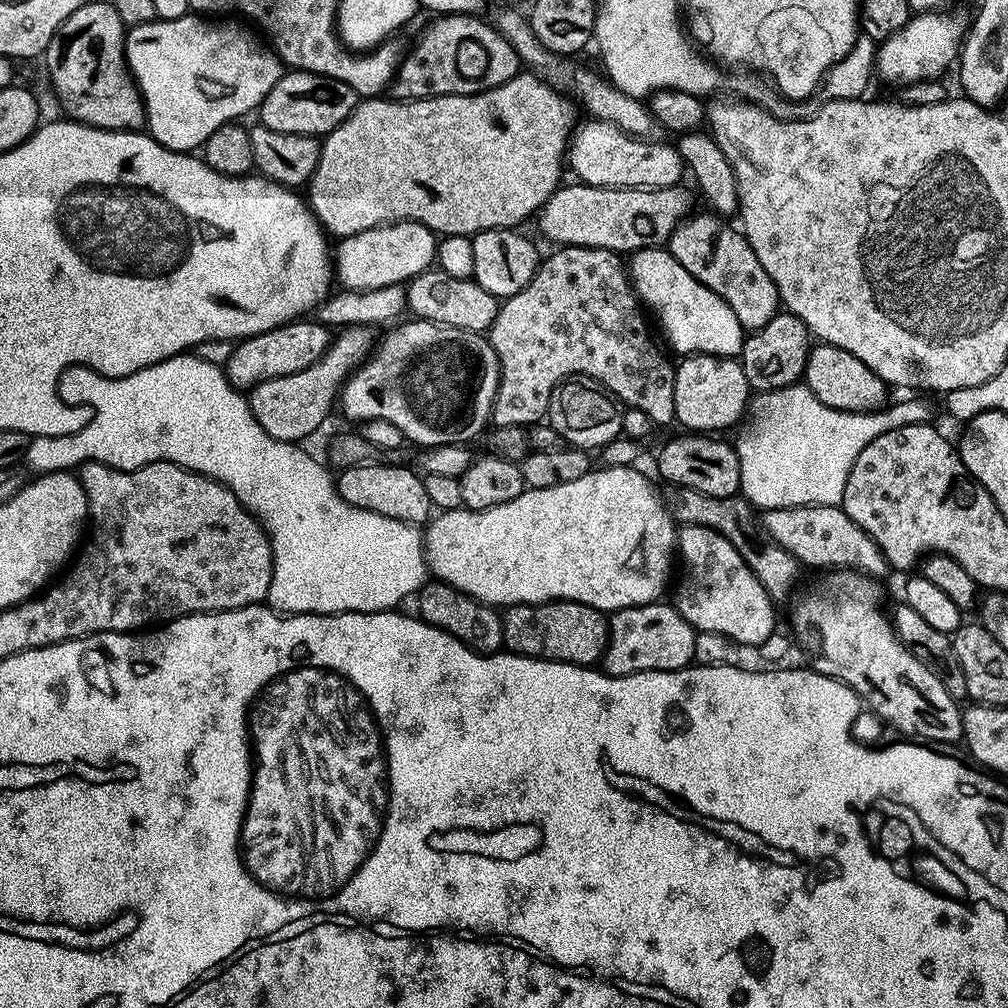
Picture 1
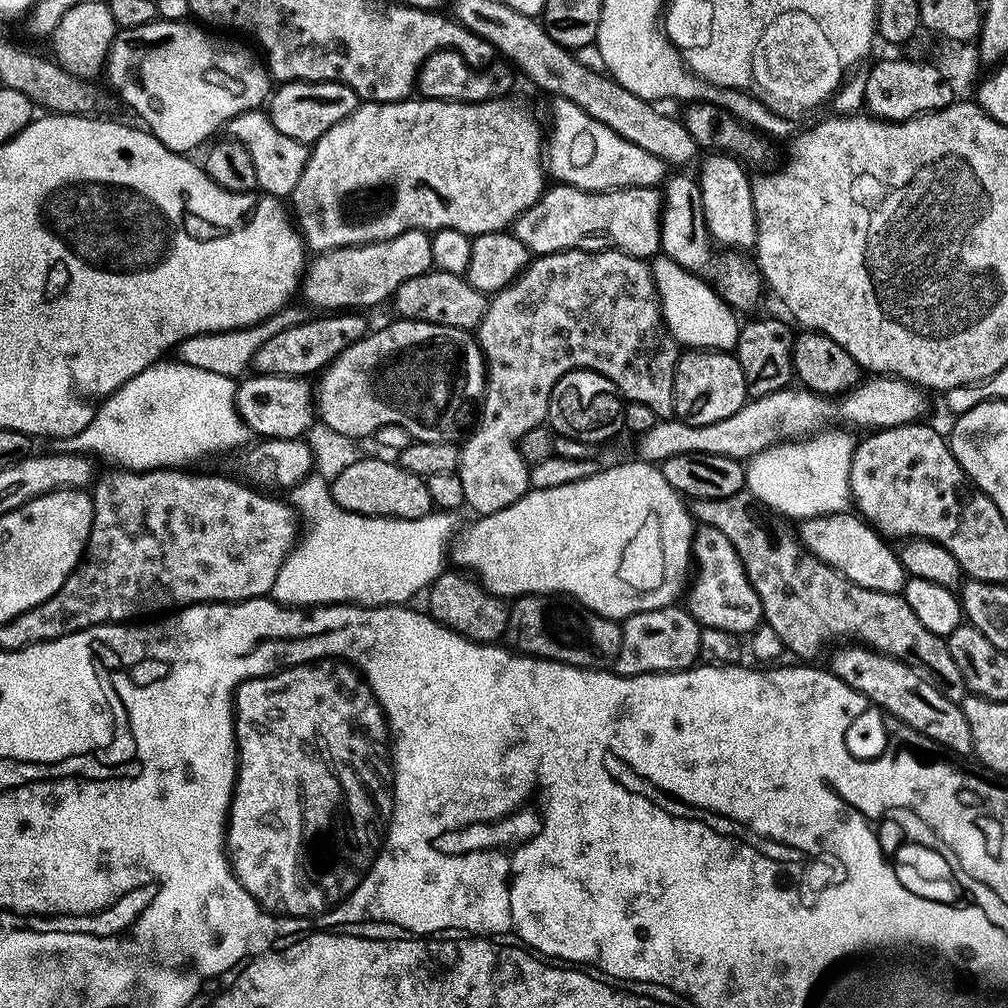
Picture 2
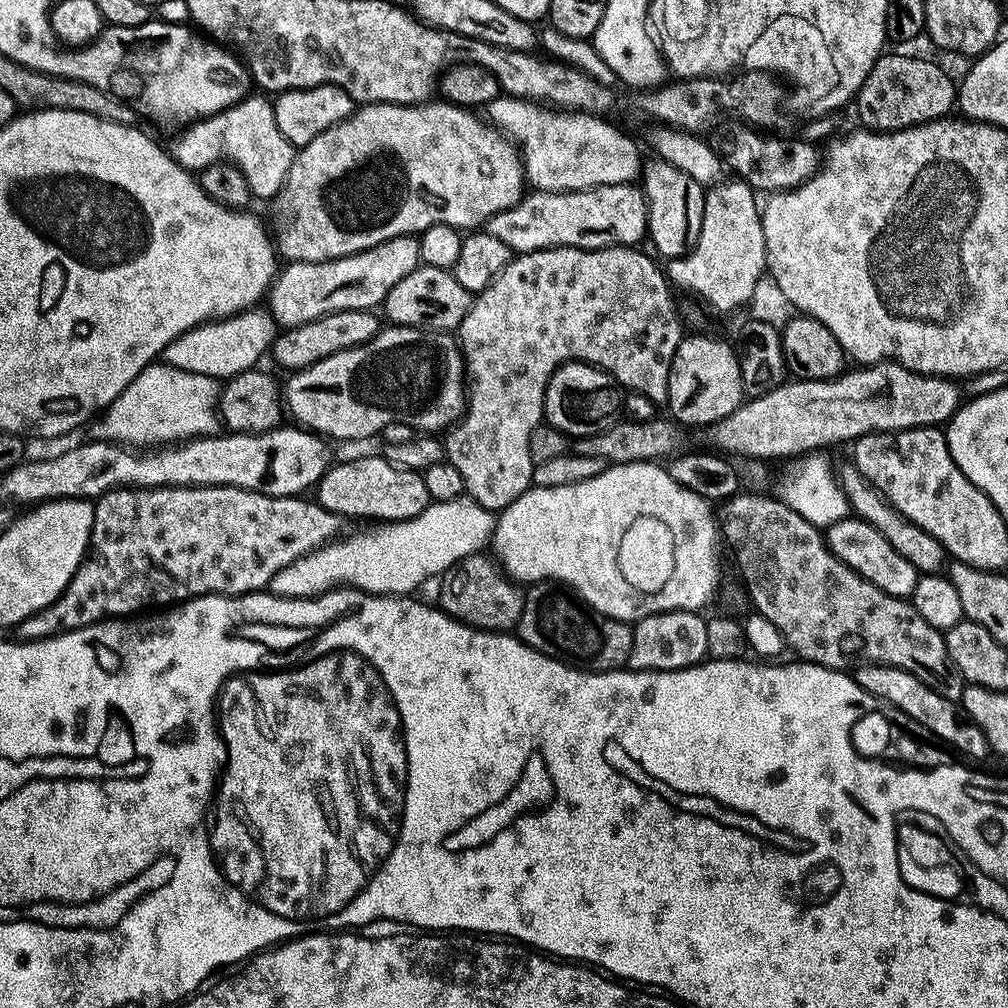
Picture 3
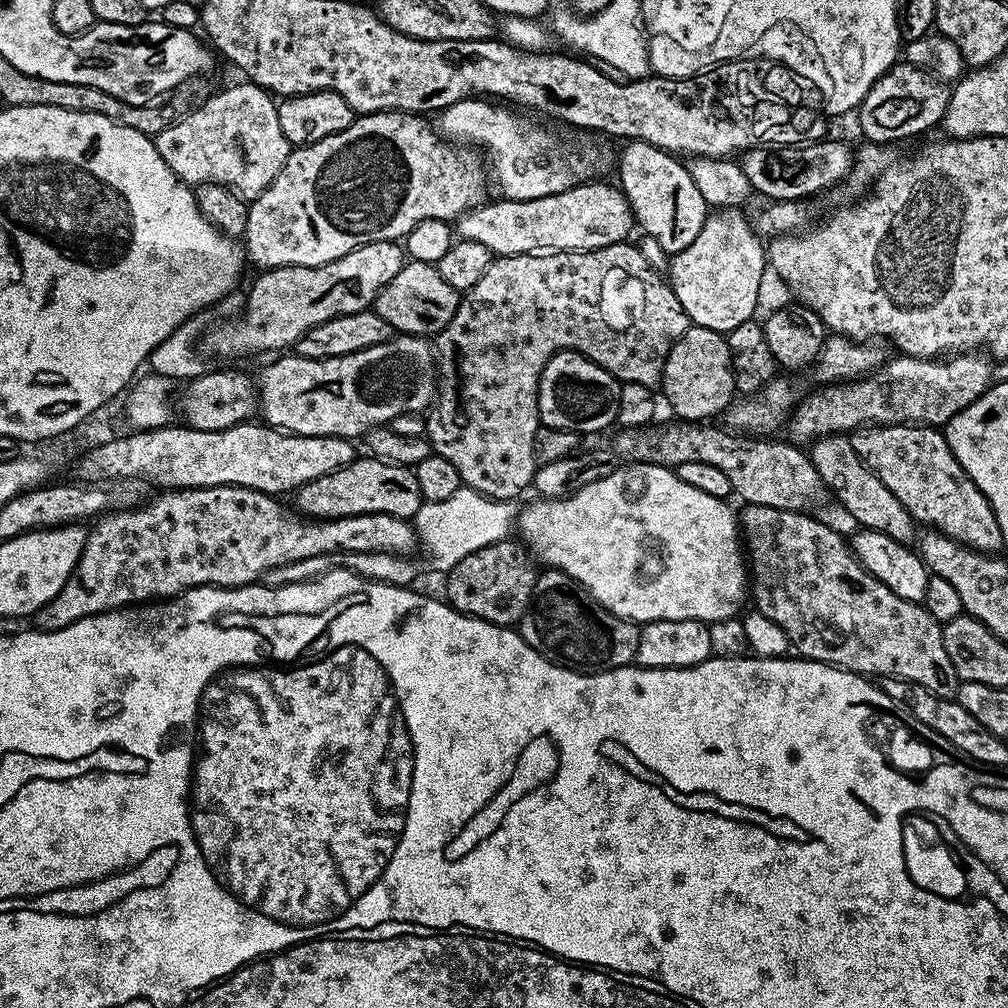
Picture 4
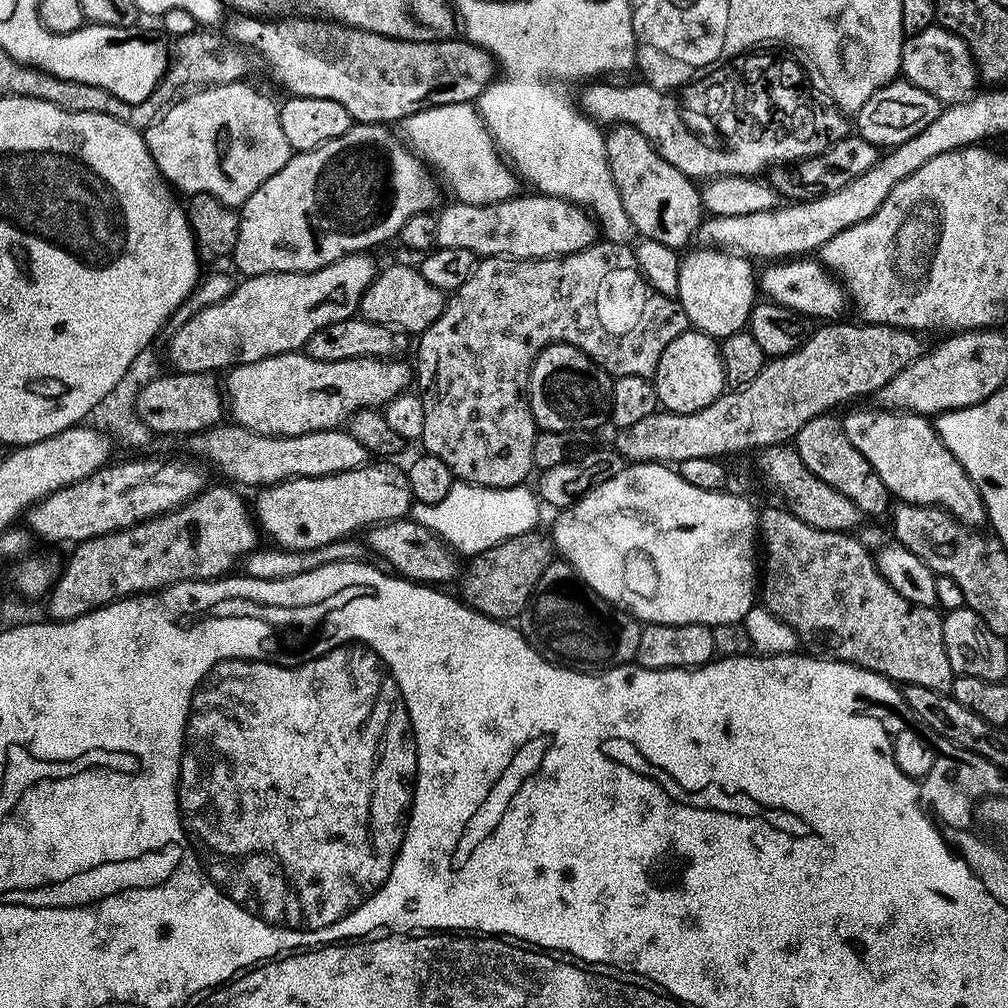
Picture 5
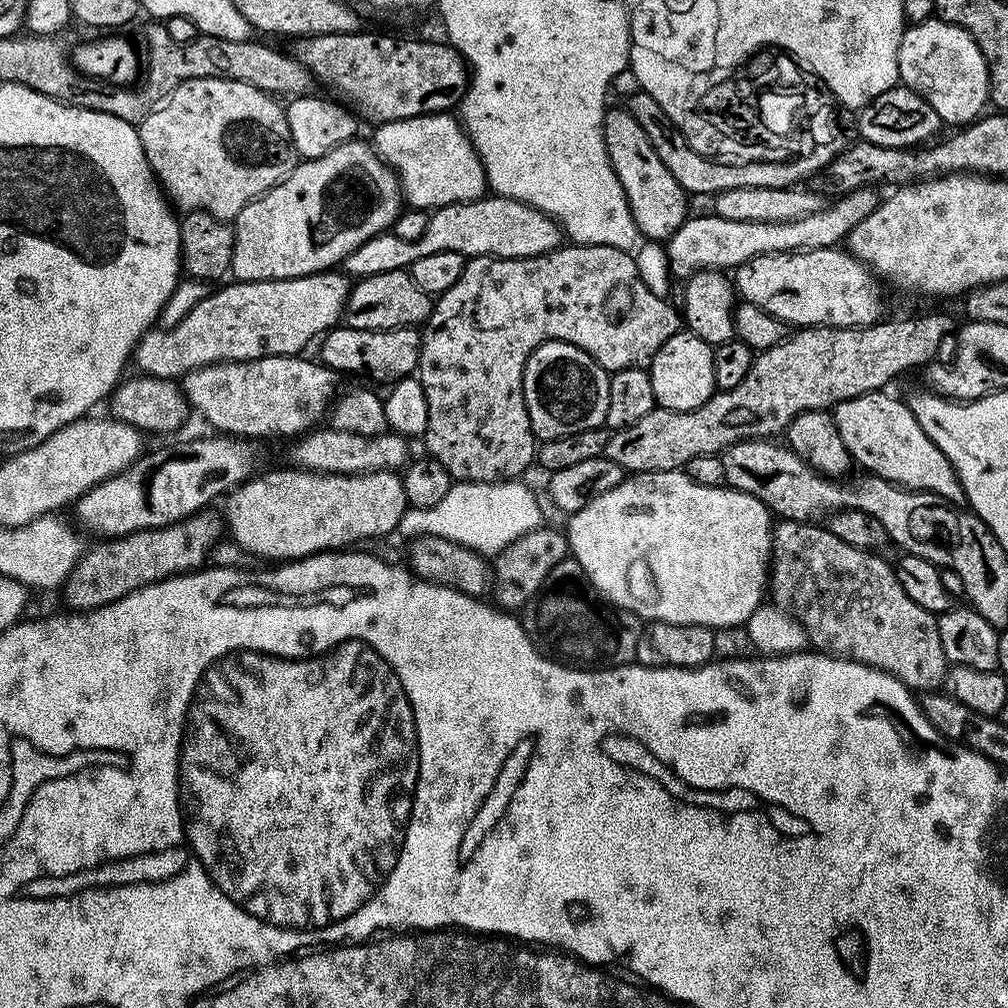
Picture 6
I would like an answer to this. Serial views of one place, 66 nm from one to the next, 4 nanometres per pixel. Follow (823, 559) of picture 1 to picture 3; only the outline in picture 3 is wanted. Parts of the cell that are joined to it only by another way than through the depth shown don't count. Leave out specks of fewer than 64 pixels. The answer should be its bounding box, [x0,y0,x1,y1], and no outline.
[826,518,920,598]

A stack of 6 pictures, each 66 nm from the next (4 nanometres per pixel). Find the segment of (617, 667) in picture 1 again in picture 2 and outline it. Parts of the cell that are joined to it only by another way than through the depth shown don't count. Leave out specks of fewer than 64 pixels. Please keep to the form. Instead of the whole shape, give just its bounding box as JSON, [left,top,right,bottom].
[614,606,702,676]

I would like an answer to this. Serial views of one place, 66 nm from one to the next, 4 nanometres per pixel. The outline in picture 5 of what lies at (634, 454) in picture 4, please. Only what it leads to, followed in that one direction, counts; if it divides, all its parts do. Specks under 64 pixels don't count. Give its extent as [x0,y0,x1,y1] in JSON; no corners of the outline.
[758,445,865,532]

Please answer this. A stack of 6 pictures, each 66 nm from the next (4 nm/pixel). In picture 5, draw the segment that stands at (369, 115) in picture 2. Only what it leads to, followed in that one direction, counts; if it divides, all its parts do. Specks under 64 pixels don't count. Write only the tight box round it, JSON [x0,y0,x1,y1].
[230,123,438,278]

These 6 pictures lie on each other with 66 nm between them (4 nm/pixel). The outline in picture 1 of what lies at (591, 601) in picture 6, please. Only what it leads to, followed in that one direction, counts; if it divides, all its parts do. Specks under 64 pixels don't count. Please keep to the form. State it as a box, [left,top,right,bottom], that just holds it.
[502,600,608,666]

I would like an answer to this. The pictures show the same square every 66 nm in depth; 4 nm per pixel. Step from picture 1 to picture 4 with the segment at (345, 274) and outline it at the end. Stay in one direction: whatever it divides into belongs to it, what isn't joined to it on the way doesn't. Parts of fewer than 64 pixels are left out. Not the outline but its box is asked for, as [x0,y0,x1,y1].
[203,240,406,356]

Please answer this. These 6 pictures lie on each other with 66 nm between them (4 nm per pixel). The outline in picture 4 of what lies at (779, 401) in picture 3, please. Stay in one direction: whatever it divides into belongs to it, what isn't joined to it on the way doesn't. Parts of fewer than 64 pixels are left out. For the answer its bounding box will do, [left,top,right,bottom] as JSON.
[788,352,993,442]

